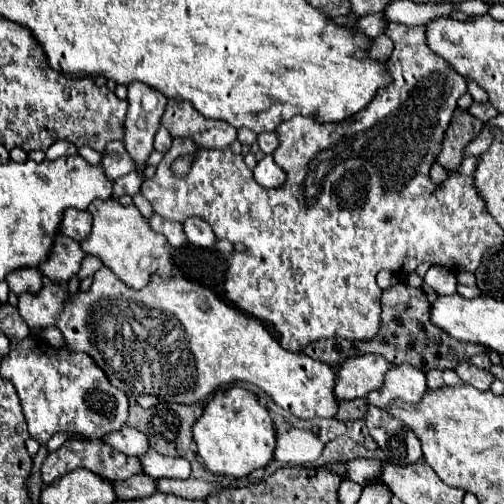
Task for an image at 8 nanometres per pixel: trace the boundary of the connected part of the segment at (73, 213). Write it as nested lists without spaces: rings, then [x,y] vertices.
[[[68,209],[64,213],[64,221],[62,221],[60,231],[80,243],[80,241],[84,241],[88,237],[88,231],[92,231],[92,215],[88,211]]]

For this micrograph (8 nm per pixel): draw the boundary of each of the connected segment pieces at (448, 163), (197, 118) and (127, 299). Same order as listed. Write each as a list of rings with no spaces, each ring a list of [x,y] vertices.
[[[456,109],[452,123],[444,135],[442,153],[438,155],[440,165],[448,171],[456,171],[464,161],[464,149],[468,147],[470,141],[474,141],[478,137],[482,127],[484,127],[484,123],[480,119],[472,117],[468,111]]]
[[[170,99],[166,105],[166,113],[162,117],[162,125],[168,129],[172,137],[188,137],[198,147],[210,149],[226,149],[236,141],[236,129],[224,121],[212,121],[202,117],[192,103]]]
[[[102,267],[94,273],[94,283],[90,291],[78,291],[74,295],[68,295],[60,289],[60,285],[52,283],[48,287],[42,287],[42,291],[36,295],[20,295],[18,311],[28,323],[28,327],[44,329],[56,325],[62,331],[68,349],[90,355],[96,365],[108,375],[110,383],[122,389],[128,397],[136,399],[142,407],[152,407],[160,401],[186,405],[200,403],[218,387],[244,381],[258,385],[272,397],[276,405],[296,415],[298,419],[334,417],[338,411],[338,399],[332,391],[332,387],[336,385],[334,367],[330,367],[328,363],[320,363],[304,353],[286,351],[280,341],[262,325],[262,321],[248,313],[242,313],[232,305],[226,305],[208,287],[202,287],[182,277],[174,277],[172,281],[152,277],[152,283],[148,283],[148,287],[136,291],[124,285],[108,267]]]

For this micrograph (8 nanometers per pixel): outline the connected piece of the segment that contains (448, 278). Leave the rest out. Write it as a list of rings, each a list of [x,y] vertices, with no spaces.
[[[442,265],[430,267],[424,277],[424,283],[428,283],[438,295],[452,295],[456,293],[456,285],[458,285],[456,275]]]

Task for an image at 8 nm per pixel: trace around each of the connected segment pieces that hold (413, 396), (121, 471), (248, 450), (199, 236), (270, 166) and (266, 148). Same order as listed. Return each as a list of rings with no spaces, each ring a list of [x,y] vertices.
[[[396,365],[392,367],[392,371],[388,371],[384,387],[368,395],[368,403],[380,409],[388,409],[390,403],[396,399],[402,399],[406,403],[418,403],[422,395],[426,395],[426,391],[428,383],[424,371],[410,365]]]
[[[66,441],[58,451],[50,453],[46,457],[46,461],[42,465],[42,481],[44,481],[44,485],[52,485],[56,479],[60,479],[60,475],[72,473],[80,467],[84,467],[108,481],[130,479],[132,475],[144,473],[144,467],[138,457],[128,457],[128,455],[116,451],[114,447],[108,447],[104,441]]]
[[[242,387],[220,389],[204,407],[204,415],[194,425],[194,441],[198,455],[204,459],[208,471],[216,475],[232,475],[236,479],[248,477],[252,471],[266,467],[274,459],[276,433],[274,423],[256,395]]]
[[[198,217],[186,219],[186,221],[184,221],[184,233],[186,233],[186,237],[190,239],[192,245],[208,247],[208,249],[216,249],[218,237],[214,235],[212,227],[210,227],[204,219],[198,219]]]
[[[266,155],[262,161],[258,161],[258,165],[254,167],[254,179],[266,187],[266,189],[276,189],[284,185],[284,171],[274,163],[272,155]]]
[[[262,133],[262,135],[258,135],[258,147],[260,147],[262,153],[272,153],[278,147],[276,133]]]

